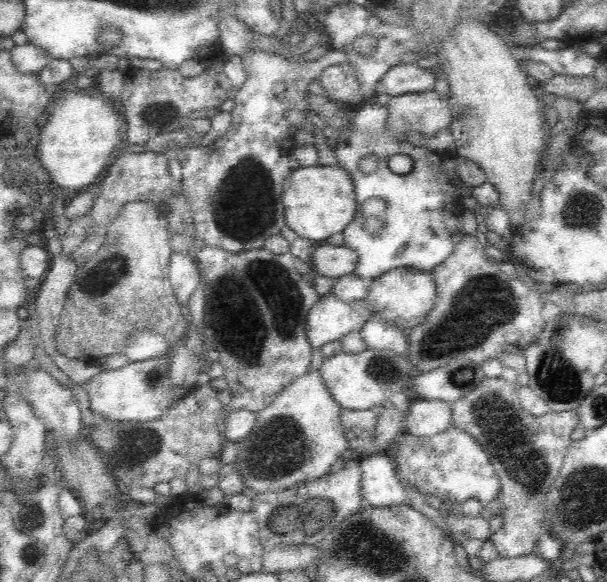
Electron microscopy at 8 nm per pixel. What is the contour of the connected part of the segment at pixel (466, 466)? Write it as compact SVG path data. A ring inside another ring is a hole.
M452 423L445 431L431 437L417 437L404 430L398 434L399 453L394 457L394 465L407 487L422 493L430 493L443 501L459 505L476 499L484 506L494 506L501 491L501 481L491 467L491 459L481 447L477 438L467 431L459 430Z

